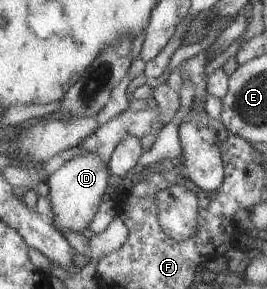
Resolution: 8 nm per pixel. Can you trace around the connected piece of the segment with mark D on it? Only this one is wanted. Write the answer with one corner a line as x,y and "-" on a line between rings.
86,151
88,151
87,154
65,163
46,182
51,187
49,198
56,216
55,222
61,230
73,230
78,233
89,230
92,220
100,210
100,204
106,200
106,192
109,192
108,182
113,174
110,160
106,160
98,152

